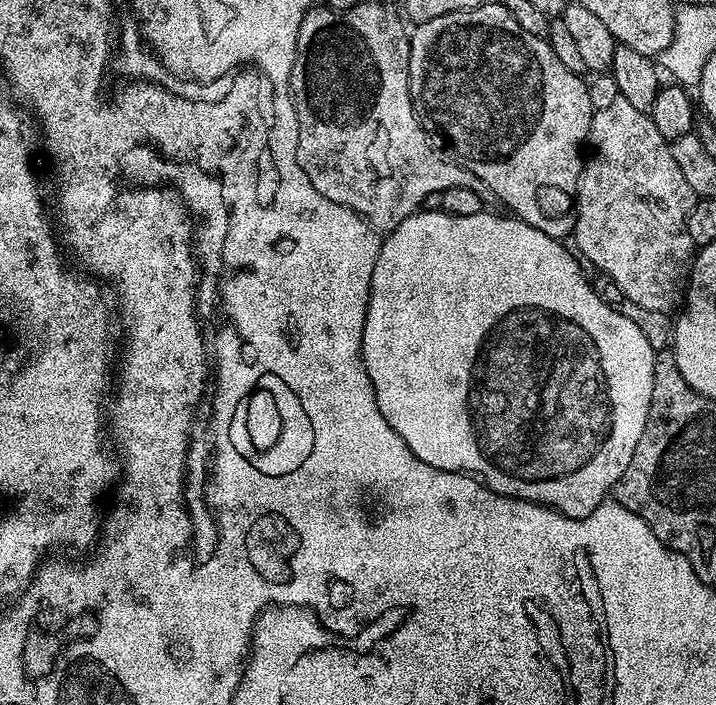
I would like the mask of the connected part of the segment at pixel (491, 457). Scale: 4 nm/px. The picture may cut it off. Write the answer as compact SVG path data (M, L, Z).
M417 210L414 215L408 216L402 221L393 232L389 232L383 237L378 262L374 262L374 274L370 278L366 322L362 330L362 358L366 366L366 374L374 386L374 394L378 402L378 410L382 410L382 418L386 418L386 422L390 422L390 426L396 431L398 438L402 438L402 442L406 442L406 446L422 462L426 462L438 470L467 472L483 480L488 487L493 488L498 494L513 496L519 500L529 500L535 504L545 504L548 508L553 508L555 512L561 512L563 516L584 520L586 514L590 514L596 509L615 489L617 482L626 470L626 466L630 466L634 446L638 446L638 438L642 438L642 430L646 430L646 418L650 414L650 398L654 390L654 362L658 354L650 346L650 342L646 342L642 330L638 330L638 326L634 326L634 322L630 322L630 318L626 318L618 310L614 310L609 304L602 302L602 298L598 298L593 281L591 279L587 280L583 276L585 265L578 259L577 253L571 247L568 247L569 249L563 248L565 245L561 241L555 240L550 234L542 234L542 230L530 226L525 220L515 219L508 214L495 216L491 210L485 210L478 214L466 214L465 216L455 216L449 212L439 210L424 211Z

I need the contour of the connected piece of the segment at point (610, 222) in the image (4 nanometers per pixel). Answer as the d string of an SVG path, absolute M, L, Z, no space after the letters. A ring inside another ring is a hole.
M613 98L605 108L597 107L593 111L586 144L589 149L592 147L592 153L589 156L587 153L583 161L576 187L575 251L589 265L592 263L597 273L614 278L618 290L630 302L638 302L646 310L675 313L686 295L688 277L692 274L694 245L687 231L688 215L698 197L690 190L682 170L678 170L671 143L654 126L649 113L630 106L630 102Z

